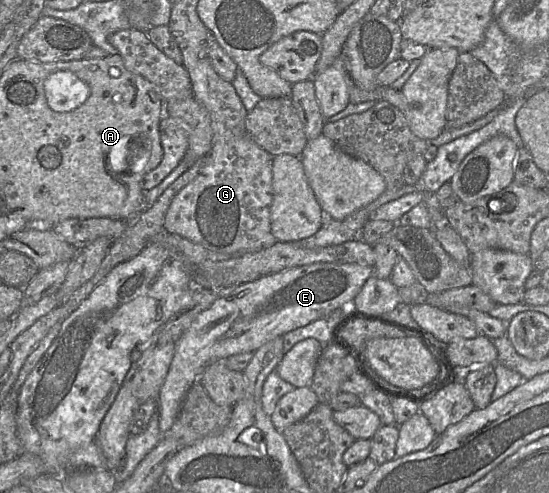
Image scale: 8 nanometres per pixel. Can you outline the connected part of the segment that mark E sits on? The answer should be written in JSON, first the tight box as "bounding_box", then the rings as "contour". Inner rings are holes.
{"bounding_box":[156,262,373,434],"contour":[[[316,262],[261,276],[239,285],[228,296],[219,297],[197,316],[176,345],[169,371],[156,399],[159,404],[159,428],[162,434],[171,430],[186,394],[210,363],[225,360],[240,353],[255,352],[268,341],[349,305],[373,273],[373,267],[359,263]]]}

